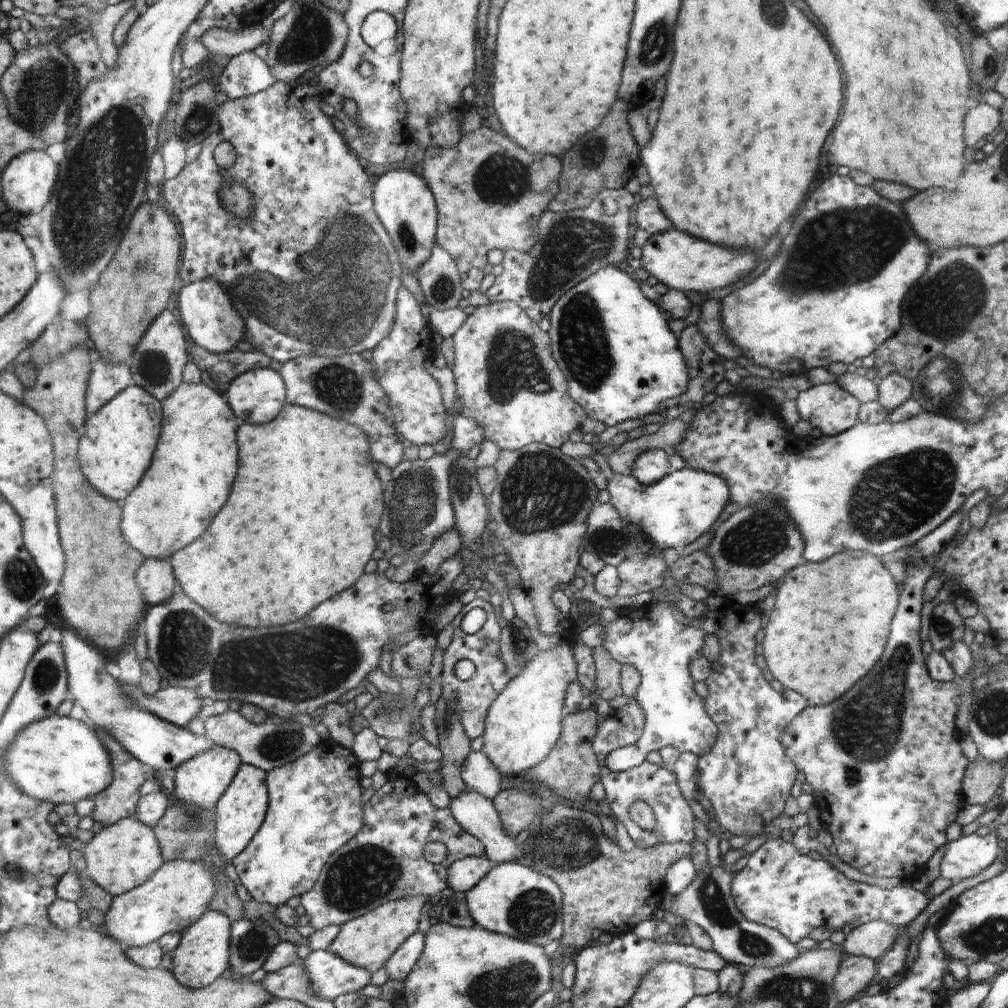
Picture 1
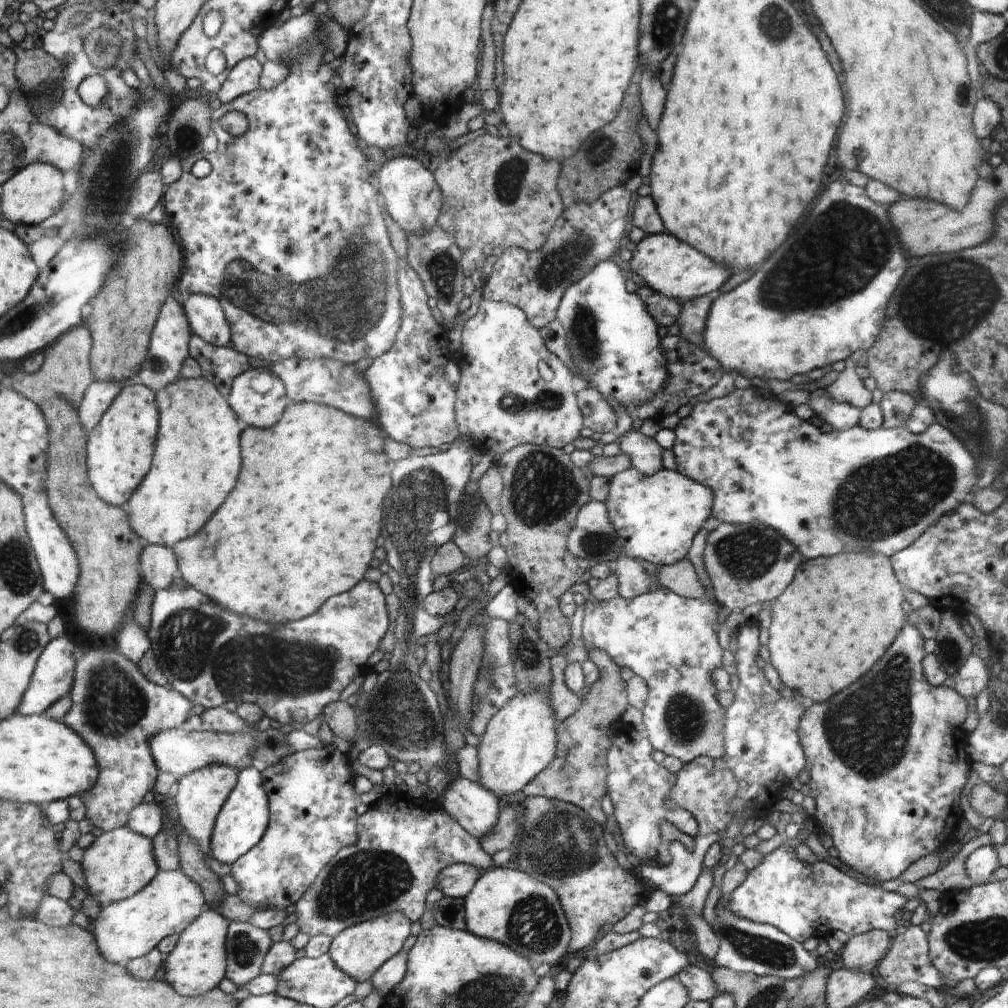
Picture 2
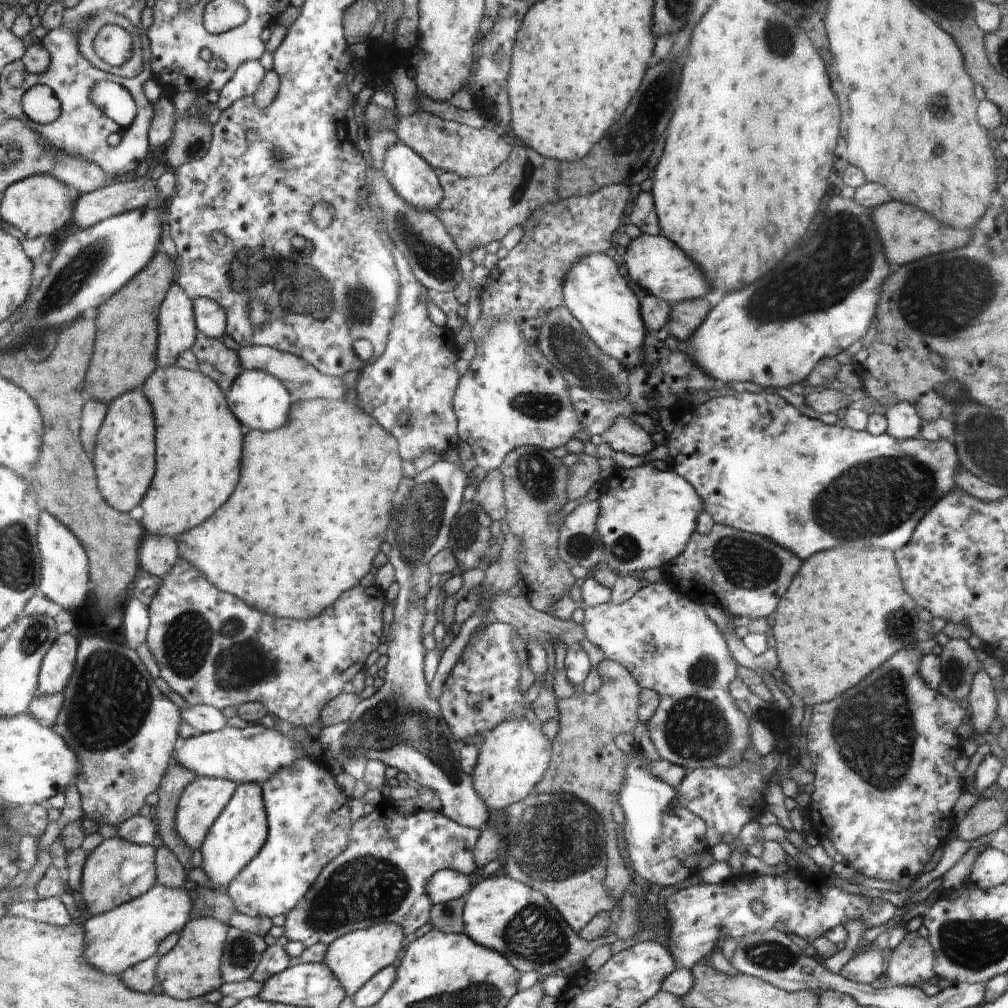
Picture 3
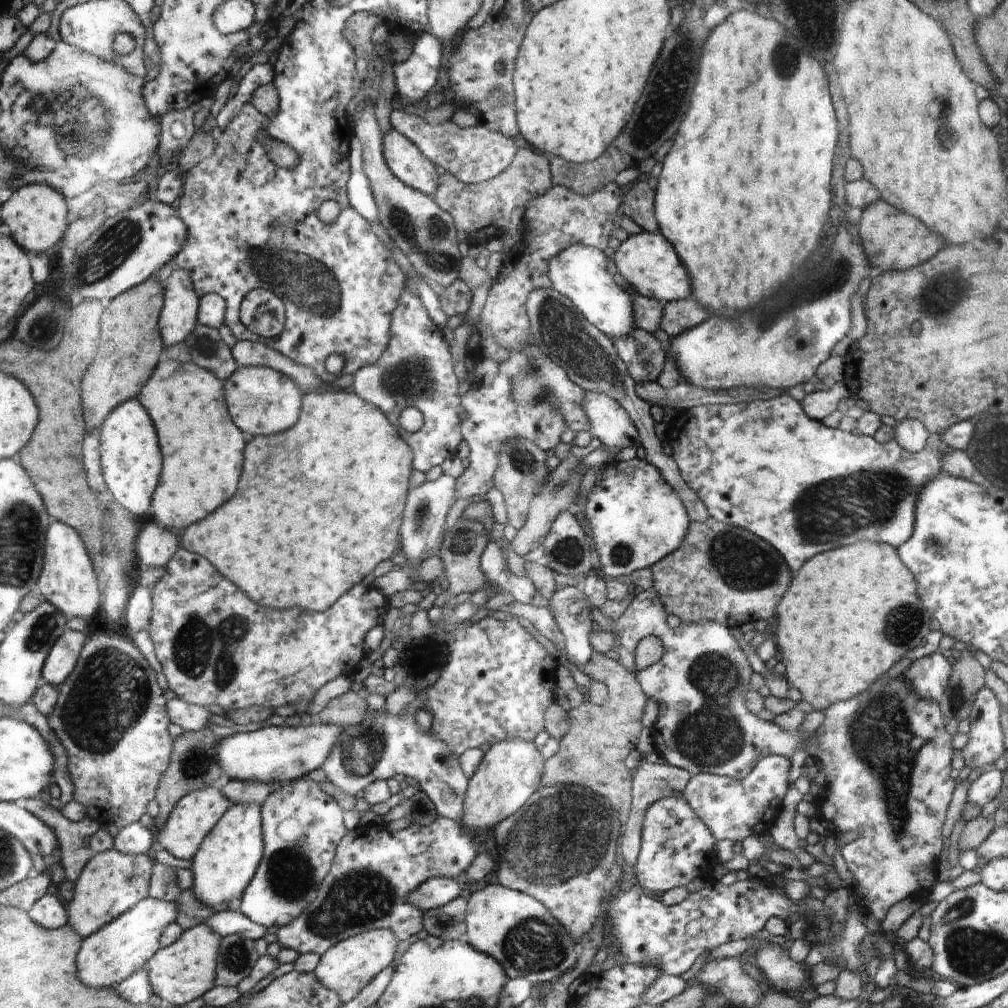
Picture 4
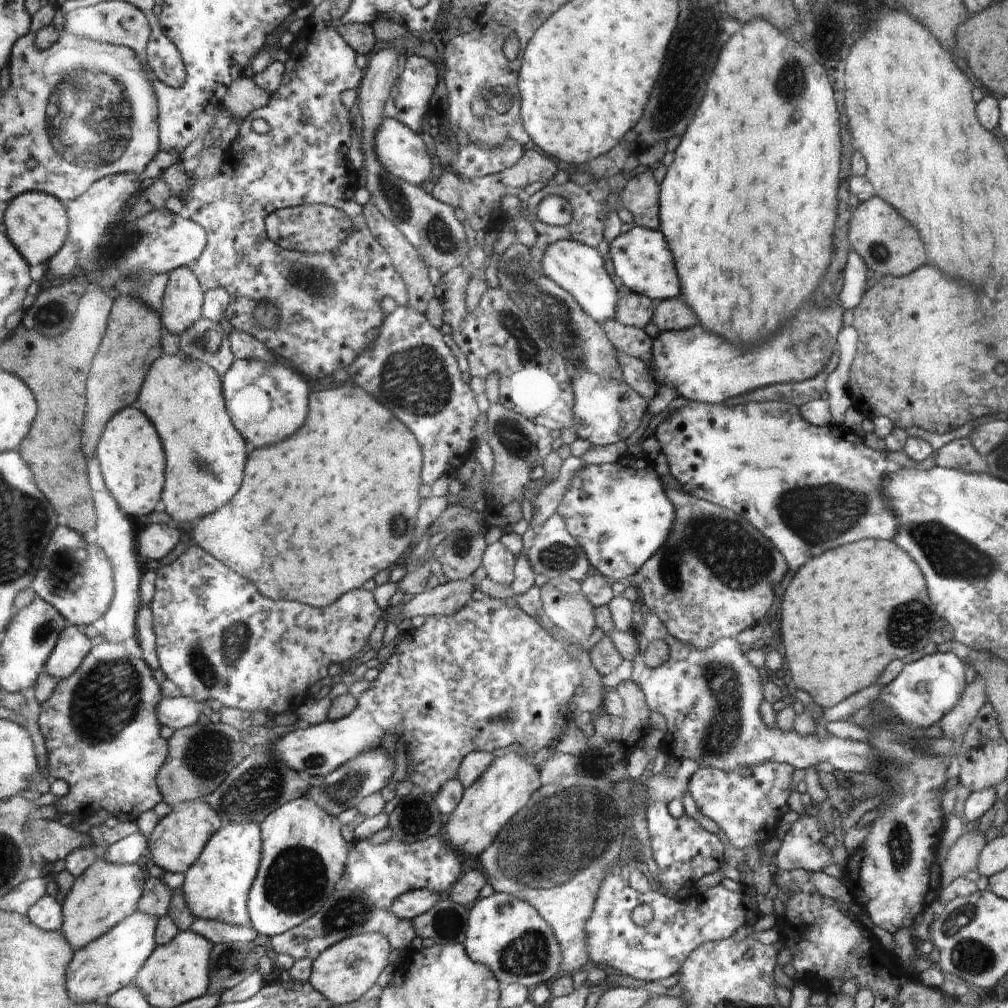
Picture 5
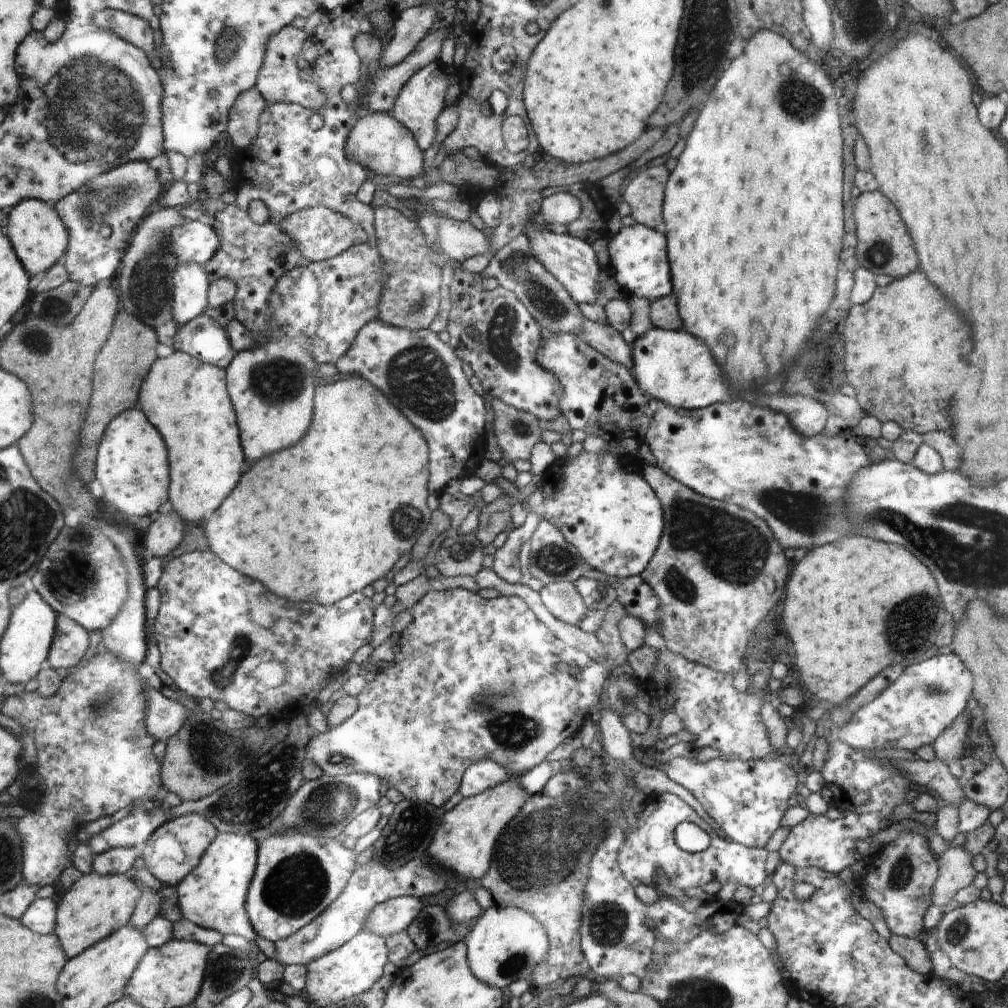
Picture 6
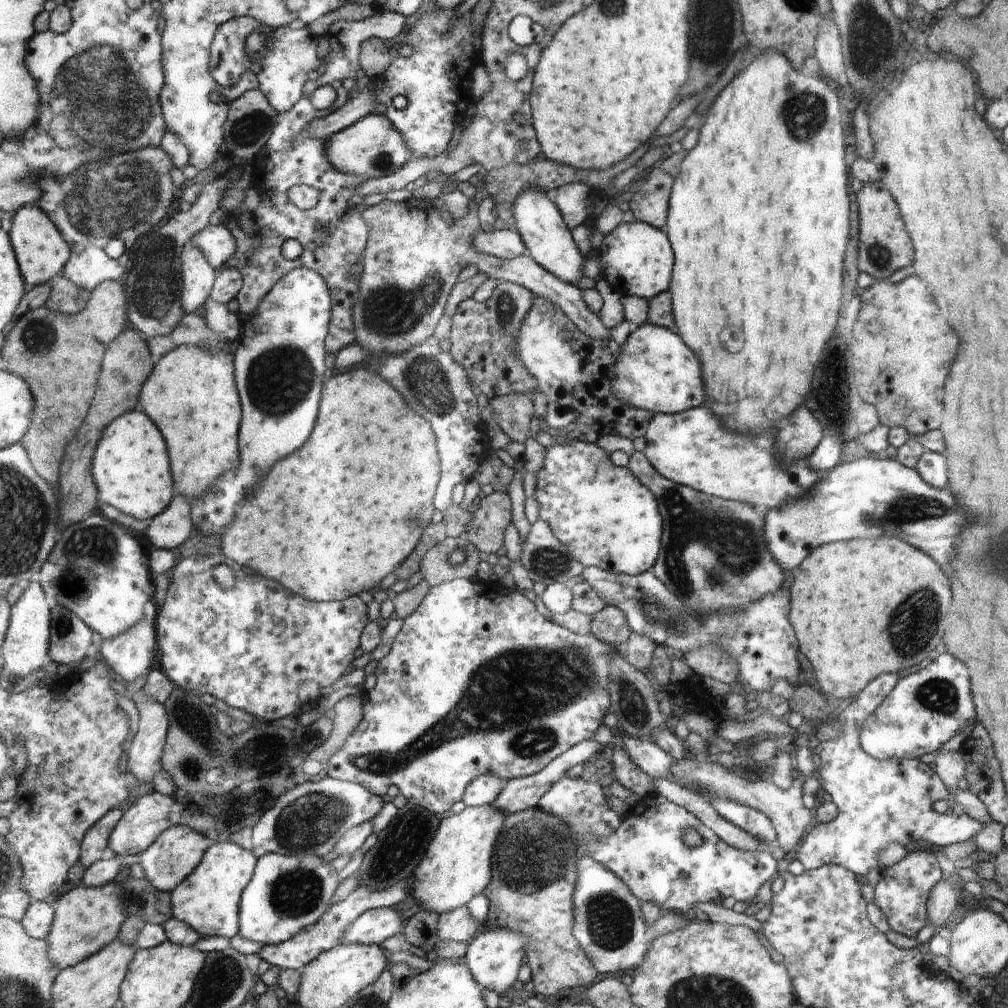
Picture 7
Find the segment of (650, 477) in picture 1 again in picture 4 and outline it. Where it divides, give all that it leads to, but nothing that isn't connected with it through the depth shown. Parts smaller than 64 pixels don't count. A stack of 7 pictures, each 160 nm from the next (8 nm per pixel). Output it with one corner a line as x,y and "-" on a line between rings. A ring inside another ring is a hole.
586,392
585,412
590,420
589,432
608,450
642,446
641,436
632,418
626,409
610,396
598,392

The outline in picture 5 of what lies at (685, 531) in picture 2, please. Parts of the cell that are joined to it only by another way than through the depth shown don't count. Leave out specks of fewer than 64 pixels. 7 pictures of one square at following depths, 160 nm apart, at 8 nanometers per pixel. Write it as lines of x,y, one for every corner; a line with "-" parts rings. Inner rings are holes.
623,454
613,463
585,463
575,470
557,508
595,572
611,582
626,582
636,575
672,530
675,510
666,496
665,485
652,466
642,469
642,464
652,464
652,460

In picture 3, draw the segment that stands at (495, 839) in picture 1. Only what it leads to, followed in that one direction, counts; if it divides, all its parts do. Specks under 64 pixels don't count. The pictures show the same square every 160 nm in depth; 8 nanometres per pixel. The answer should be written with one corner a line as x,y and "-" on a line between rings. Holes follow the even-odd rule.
437,462
426,471
419,472
416,478
402,480
402,488
398,488
398,508
394,508
394,524
390,524
390,554
388,560
394,567
396,582
400,586
397,598
392,603
394,617
390,627
390,636
385,644
389,645
389,656
384,685
376,694
361,700
344,722
322,726
317,740
320,741
323,757
338,760
342,770
354,776
356,780
363,778
365,768
370,760
377,760
386,766
393,766
399,771
406,772
417,787
426,787
438,795
440,808
450,820
467,827
484,827
490,816
489,808
484,804
480,795
474,790
473,778
461,768
459,755
462,744
454,737
448,724
441,715
438,701
430,697
429,685
424,678
424,652
422,623
427,615
424,597
430,590
428,580
432,575
429,569
431,558
438,552
449,548
451,524
462,501
462,494
469,484
470,477
460,470
461,463

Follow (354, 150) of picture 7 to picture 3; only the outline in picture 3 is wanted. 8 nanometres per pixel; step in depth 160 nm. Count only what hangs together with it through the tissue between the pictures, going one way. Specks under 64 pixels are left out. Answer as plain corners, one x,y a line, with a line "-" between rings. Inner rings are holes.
402,141
394,143
387,149
382,168
389,183
404,200
409,202
409,206
432,210
444,198
444,186
438,184
436,172
430,170
430,164
424,158
420,158
419,153
414,152
413,148

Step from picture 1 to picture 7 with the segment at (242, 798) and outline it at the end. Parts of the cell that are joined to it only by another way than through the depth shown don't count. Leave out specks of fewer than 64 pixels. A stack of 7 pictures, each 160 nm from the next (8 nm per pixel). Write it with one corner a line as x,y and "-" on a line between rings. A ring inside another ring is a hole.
225,840
212,842
198,867
170,893
172,915
192,926
200,936
232,939
239,935
240,902
252,879
257,857
253,850

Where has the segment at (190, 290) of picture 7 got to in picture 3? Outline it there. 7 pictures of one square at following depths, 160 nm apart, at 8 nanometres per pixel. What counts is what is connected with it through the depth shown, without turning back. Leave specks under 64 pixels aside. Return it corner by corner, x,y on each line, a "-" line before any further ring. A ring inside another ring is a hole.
174,283
166,295
166,304
162,304
162,326
158,347
158,364
167,367
176,364
177,359
184,350
192,348
196,342
196,326
194,326
194,313
185,290

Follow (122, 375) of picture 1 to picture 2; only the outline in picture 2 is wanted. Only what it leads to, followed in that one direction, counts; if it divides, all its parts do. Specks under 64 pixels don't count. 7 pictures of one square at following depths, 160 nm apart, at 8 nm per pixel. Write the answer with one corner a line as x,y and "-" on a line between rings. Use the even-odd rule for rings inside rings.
118,382
90,384
90,388
86,390
84,400
82,400
82,424
86,424
86,428
92,430
125,385
124,382
120,382
120,386
118,386

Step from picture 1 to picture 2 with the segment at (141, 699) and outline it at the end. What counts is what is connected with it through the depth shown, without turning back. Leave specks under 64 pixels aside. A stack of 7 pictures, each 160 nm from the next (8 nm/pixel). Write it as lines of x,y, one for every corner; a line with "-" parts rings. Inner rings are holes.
102,648
86,650
78,660
77,678
74,680
73,691
70,692
69,698
71,708
64,716
65,724
80,734
90,748
94,748
101,770
101,776
95,786
80,795
86,806
86,818
94,827
104,832
127,826
133,809
144,800
145,794
155,792
156,779
160,771
156,768
154,758
150,754
152,736
162,730
180,729
188,718
192,702
176,690
156,686
146,680
140,668
134,662
126,660
126,656
122,656
120,652
102,650
-
138,686
142,688
142,706
144,706
142,722
138,720

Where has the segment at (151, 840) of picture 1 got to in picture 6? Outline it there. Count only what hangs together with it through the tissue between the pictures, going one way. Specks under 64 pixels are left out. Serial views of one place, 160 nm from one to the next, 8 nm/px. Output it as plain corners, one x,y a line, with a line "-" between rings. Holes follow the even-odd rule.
90,872
76,880
57,904
55,914
54,934
60,941
67,960
80,955
93,944
108,938
113,932
120,931
122,927
128,925
138,904
142,888
134,872
106,876

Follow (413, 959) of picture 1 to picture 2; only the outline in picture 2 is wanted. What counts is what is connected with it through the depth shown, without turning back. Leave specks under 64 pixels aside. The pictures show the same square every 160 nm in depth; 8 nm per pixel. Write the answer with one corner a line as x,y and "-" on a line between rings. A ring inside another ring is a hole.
398,952
389,960
386,960
369,980
374,985
373,992
388,997
392,990
406,976
408,970
408,952

